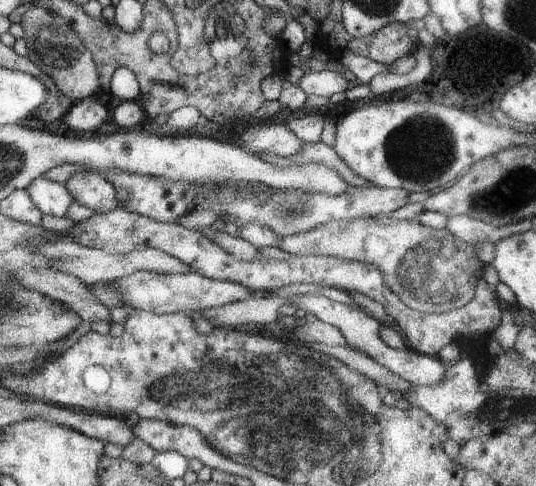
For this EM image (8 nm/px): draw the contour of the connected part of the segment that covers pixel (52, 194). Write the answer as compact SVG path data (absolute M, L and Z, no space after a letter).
M43 175L37 176L24 188L42 214L65 218L65 212L74 200L63 184L49 182Z

